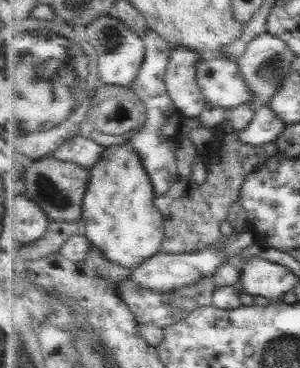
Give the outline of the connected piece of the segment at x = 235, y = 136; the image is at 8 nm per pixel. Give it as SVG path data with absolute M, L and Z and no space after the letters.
M238 131L225 136L222 151L227 154L227 161L210 161L210 179L205 184L197 184L192 178L181 178L164 197L157 197L157 206L166 220L166 245L162 251L190 254L206 247L221 247L227 241L222 234L222 221L228 219L232 205L241 202L247 177L255 173L260 164L280 155L277 141L261 146L249 144Z

